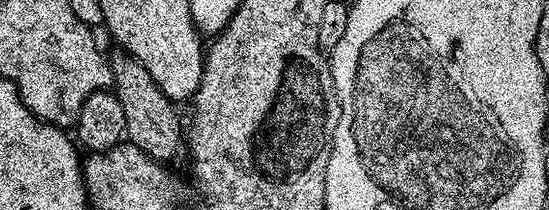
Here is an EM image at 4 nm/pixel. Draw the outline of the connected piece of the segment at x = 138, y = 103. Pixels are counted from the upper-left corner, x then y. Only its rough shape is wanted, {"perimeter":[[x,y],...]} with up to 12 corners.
{"perimeter":[[130,54],[109,59],[130,141],[154,161],[184,150],[175,103]]}

